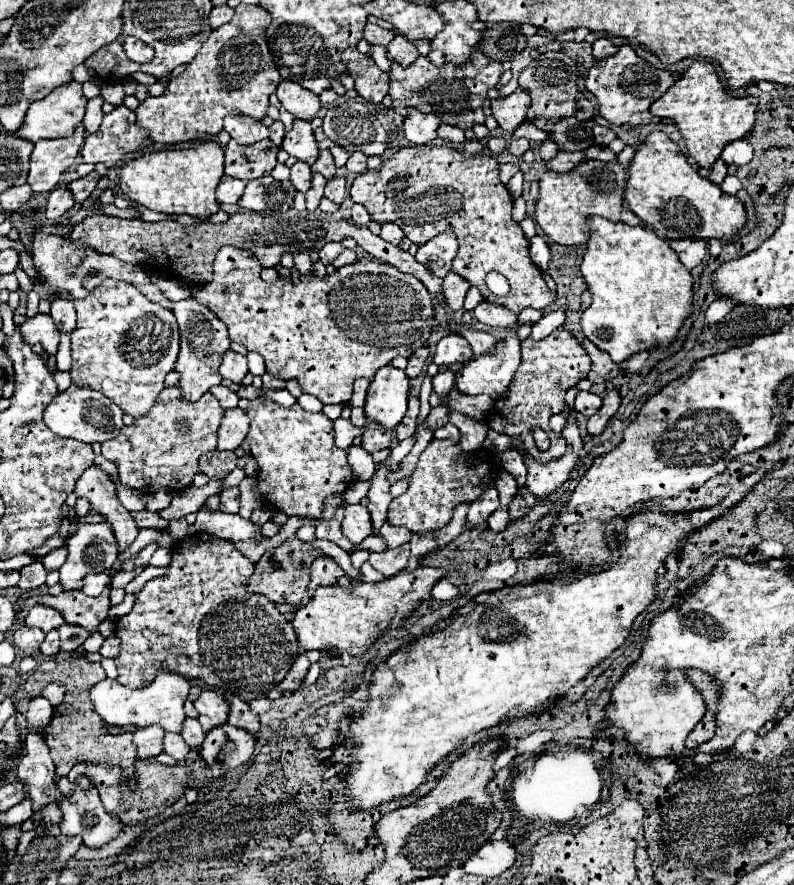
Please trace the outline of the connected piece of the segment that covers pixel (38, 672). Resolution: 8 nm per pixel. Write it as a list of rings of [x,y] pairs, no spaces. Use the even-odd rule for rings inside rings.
[[[69,657],[65,661],[43,661],[25,681],[25,689],[31,697],[41,695],[43,685],[51,683],[51,681],[61,681],[67,689],[65,699],[61,705],[55,707],[53,711],[53,719],[49,721],[49,725],[41,731],[49,749],[51,749],[51,757],[55,761],[57,767],[57,777],[67,775],[69,769],[79,763],[79,761],[97,761],[97,763],[115,763],[123,767],[123,777],[131,777],[133,775],[133,763],[137,757],[137,749],[133,745],[133,737],[131,731],[123,731],[121,735],[109,735],[107,731],[103,731],[103,721],[101,717],[97,717],[97,713],[91,709],[91,701],[89,701],[89,689],[99,683],[101,679],[105,679],[105,671],[99,663],[89,663],[83,657]]]

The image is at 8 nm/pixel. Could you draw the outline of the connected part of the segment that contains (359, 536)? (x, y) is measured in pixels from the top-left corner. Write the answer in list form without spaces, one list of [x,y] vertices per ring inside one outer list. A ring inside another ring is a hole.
[[[347,505],[341,529],[343,529],[343,535],[355,545],[361,543],[365,537],[369,537],[373,533],[373,527],[371,527],[371,517],[367,507]]]

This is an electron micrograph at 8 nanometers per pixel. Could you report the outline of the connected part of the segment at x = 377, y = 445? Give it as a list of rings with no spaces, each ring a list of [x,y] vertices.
[[[365,431],[361,435],[361,447],[365,451],[373,453],[373,451],[389,447],[389,443],[391,443],[393,437],[395,437],[395,431]]]

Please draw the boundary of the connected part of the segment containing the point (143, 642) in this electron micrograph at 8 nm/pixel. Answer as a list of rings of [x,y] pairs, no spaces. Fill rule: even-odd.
[[[193,535],[189,539],[183,539],[179,541],[175,547],[173,547],[173,557],[171,557],[171,563],[165,571],[165,575],[161,577],[155,577],[151,581],[147,581],[143,585],[143,589],[137,593],[137,599],[135,599],[135,605],[131,609],[131,613],[115,619],[115,637],[121,641],[121,651],[119,655],[115,657],[115,665],[117,665],[117,671],[119,671],[119,677],[117,681],[129,689],[137,689],[141,685],[149,685],[157,671],[159,669],[169,669],[173,673],[179,673],[179,675],[185,675],[185,677],[191,677],[191,679],[201,679],[205,681],[209,687],[213,689],[223,689],[223,691],[231,691],[231,693],[241,693],[245,695],[245,701],[251,701],[251,699],[257,699],[257,697],[265,697],[289,671],[293,659],[299,655],[299,647],[297,647],[297,637],[295,637],[295,631],[293,627],[289,625],[287,617],[281,615],[275,607],[275,603],[271,603],[269,599],[261,597],[261,595],[253,595],[245,589],[245,583],[247,583],[247,577],[249,573],[253,573],[253,563],[239,551],[235,549],[235,545],[231,541],[225,541],[225,539],[217,539],[217,537],[201,537],[201,535]],[[173,647],[179,647],[183,653],[175,655],[173,653]]]

